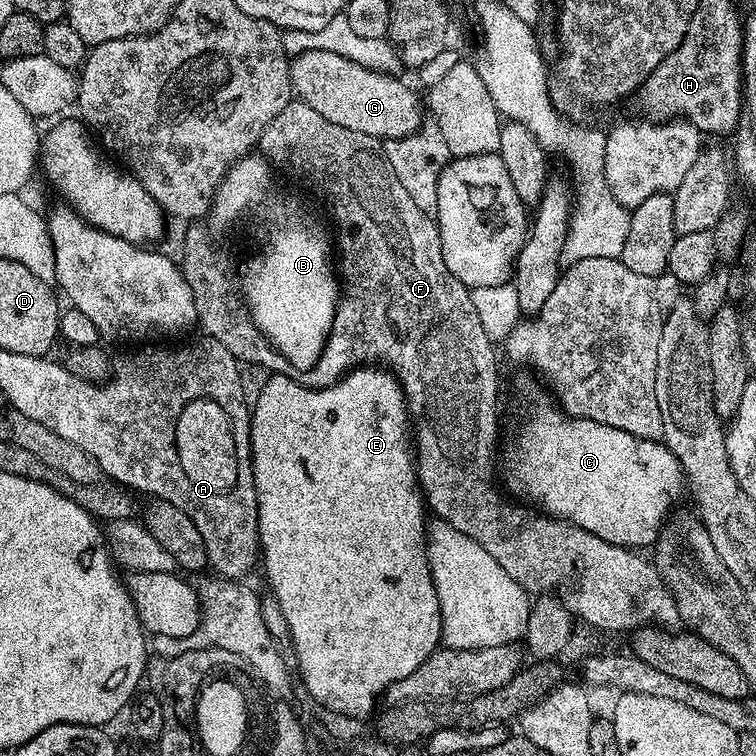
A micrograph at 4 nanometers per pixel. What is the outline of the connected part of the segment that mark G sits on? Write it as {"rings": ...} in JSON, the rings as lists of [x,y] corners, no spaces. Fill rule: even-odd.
{"rings":[[[312,50],[304,52],[301,56],[295,57],[291,61],[292,65],[292,87],[295,95],[303,100],[305,104],[314,106],[314,110],[318,110],[318,114],[322,114],[322,118],[330,118],[330,122],[335,122],[337,126],[346,126],[346,130],[358,130],[362,134],[370,134],[378,137],[381,142],[385,140],[401,140],[404,136],[411,135],[412,132],[417,132],[422,127],[422,119],[420,120],[420,108],[422,112],[422,100],[415,96],[406,85],[403,84],[400,78],[395,75],[389,75],[386,72],[376,72],[374,69],[367,69],[366,66],[358,66],[358,62],[353,60],[348,61],[342,58],[342,54],[330,54],[330,50]]]}

